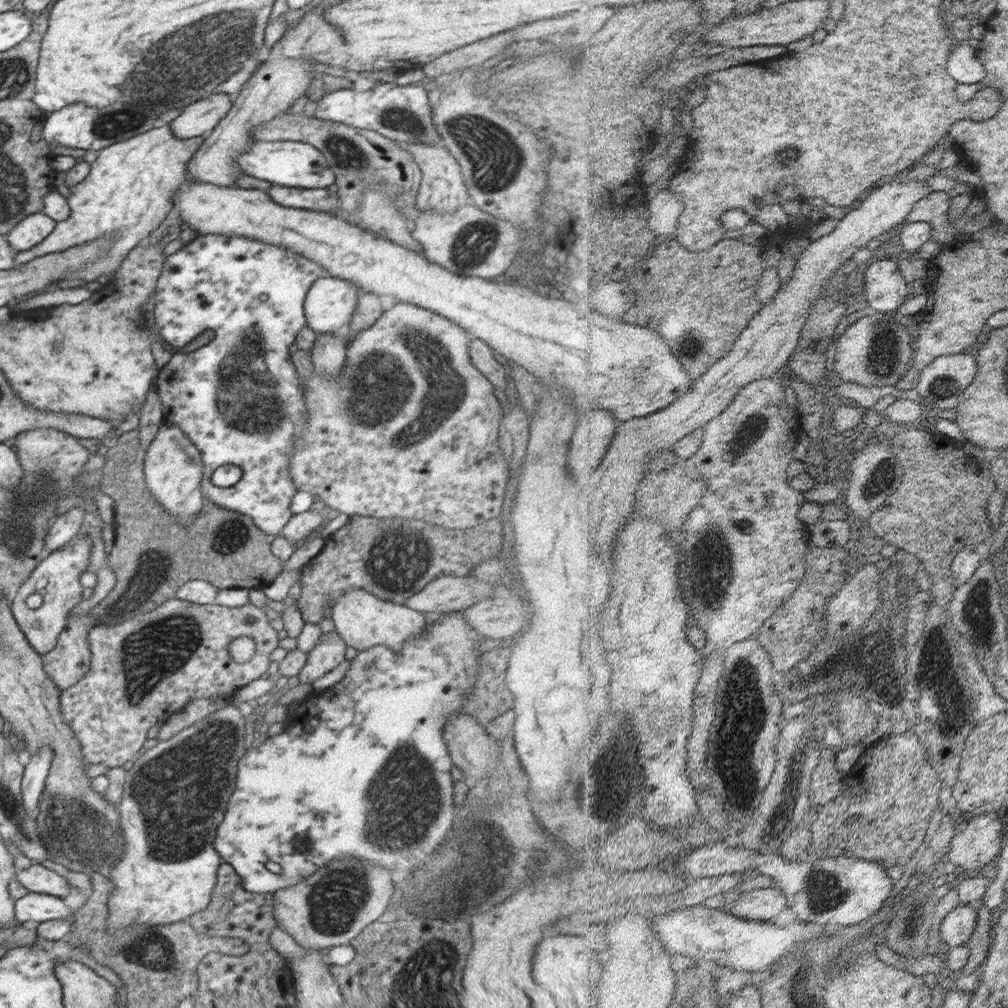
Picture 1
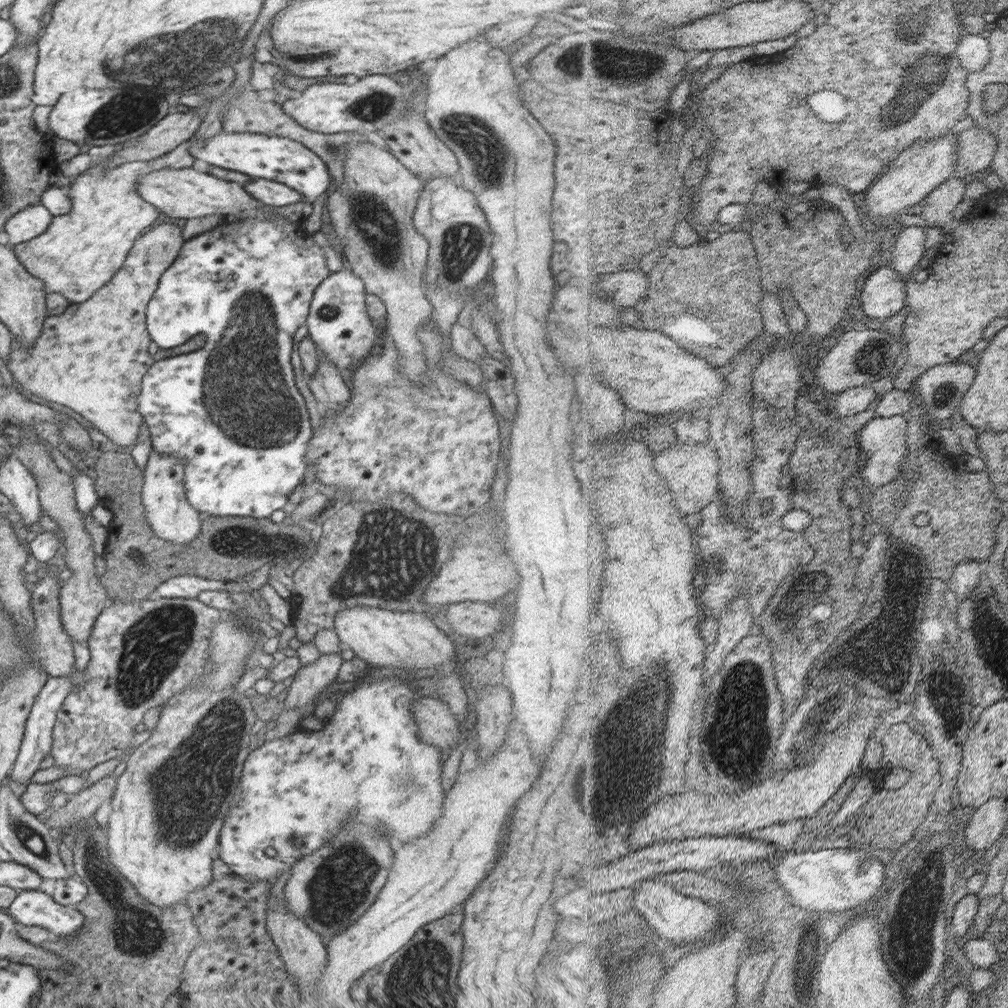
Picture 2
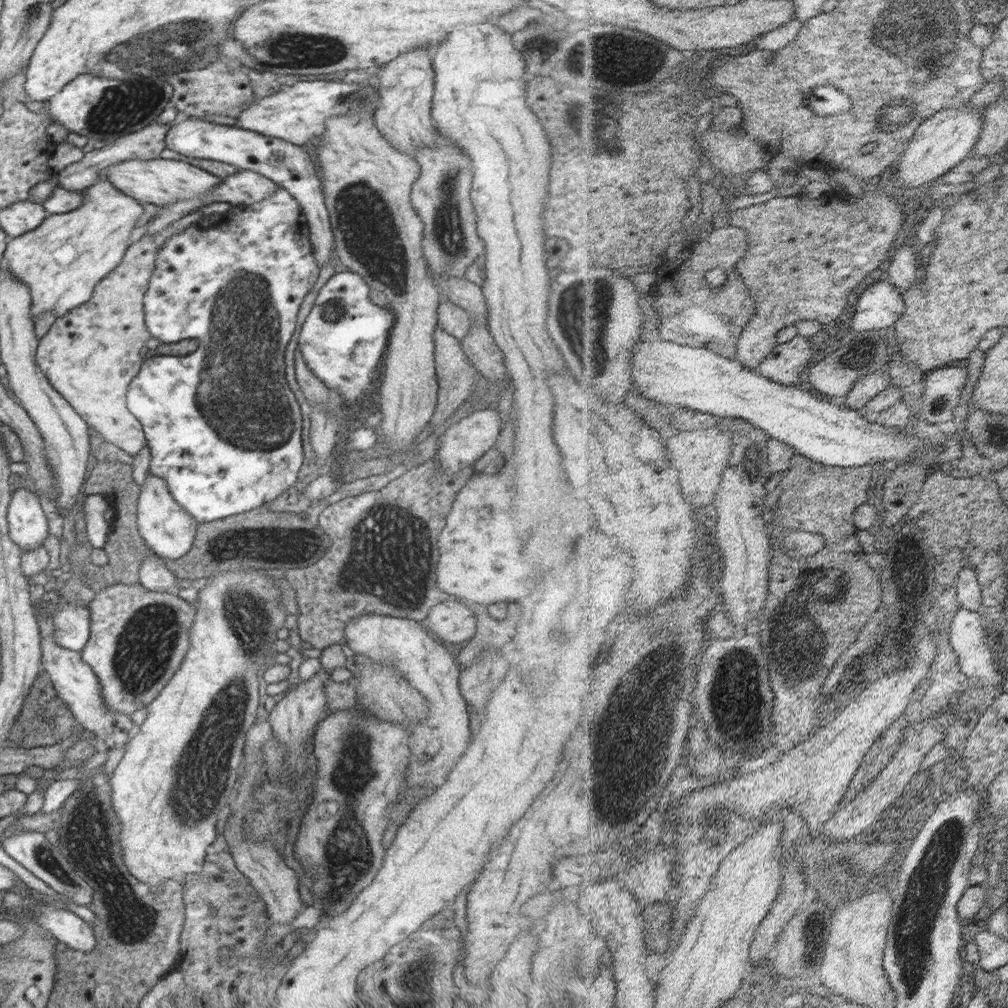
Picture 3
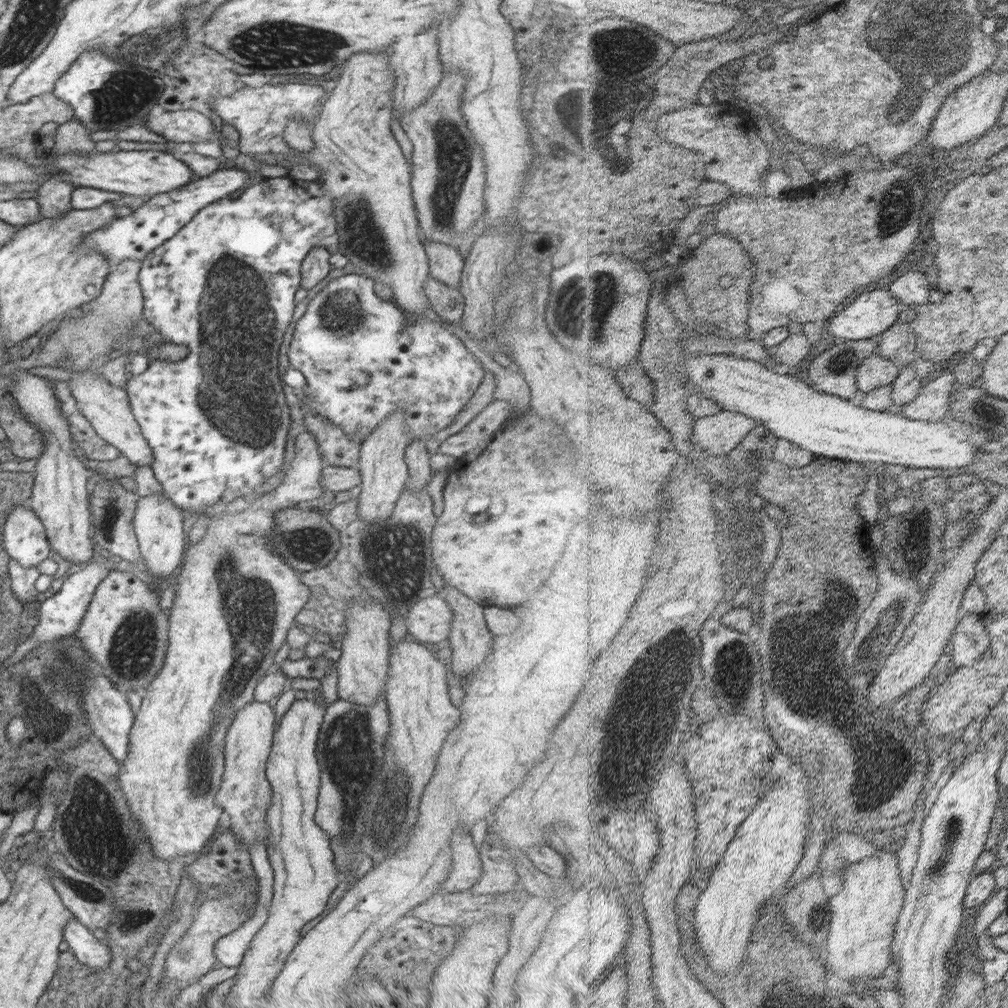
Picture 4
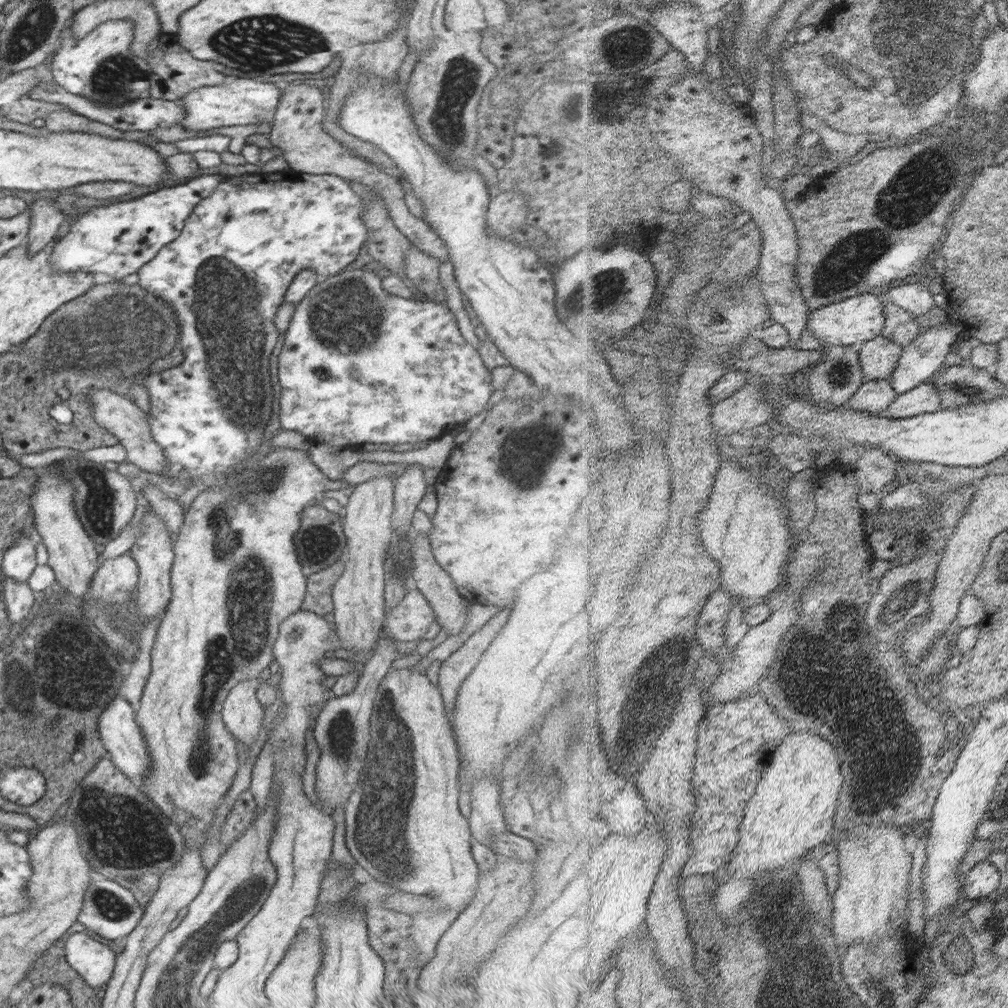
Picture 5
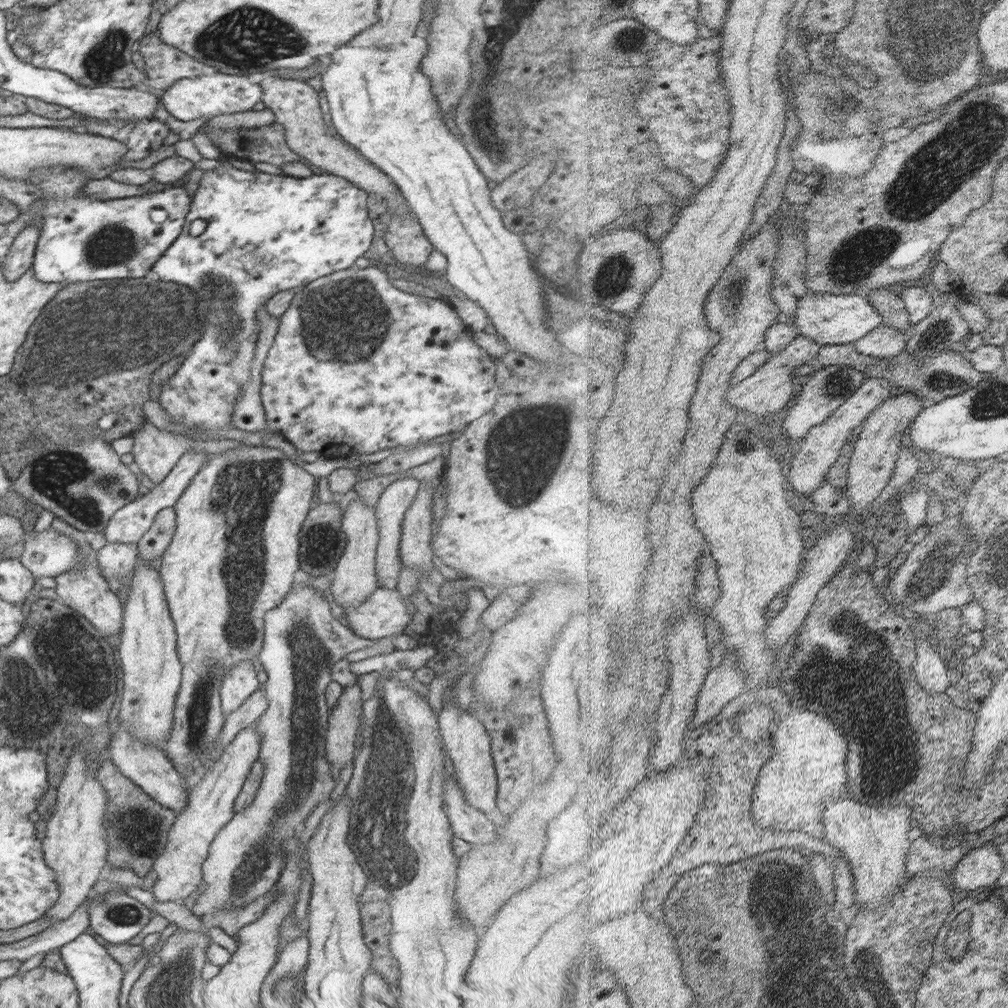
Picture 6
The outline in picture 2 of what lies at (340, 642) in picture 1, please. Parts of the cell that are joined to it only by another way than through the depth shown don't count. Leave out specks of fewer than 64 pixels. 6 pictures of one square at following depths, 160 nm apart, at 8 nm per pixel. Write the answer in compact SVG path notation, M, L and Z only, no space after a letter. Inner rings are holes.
M321 654L308 666L301 667L290 684L284 710L304 706L334 682L343 660L340 654Z

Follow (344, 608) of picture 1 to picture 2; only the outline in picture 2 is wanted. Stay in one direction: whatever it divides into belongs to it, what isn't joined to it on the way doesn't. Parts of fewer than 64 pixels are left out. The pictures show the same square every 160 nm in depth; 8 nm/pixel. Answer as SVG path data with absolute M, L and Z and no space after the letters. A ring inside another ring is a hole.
M350 607L335 614L333 630L339 639L354 651L355 656L365 660L371 667L390 667L398 671L415 671L436 668L433 677L428 677L426 692L446 703L455 717L462 723L467 717L468 695L462 686L460 662L454 661L455 644L428 618L426 612L393 611L378 607Z

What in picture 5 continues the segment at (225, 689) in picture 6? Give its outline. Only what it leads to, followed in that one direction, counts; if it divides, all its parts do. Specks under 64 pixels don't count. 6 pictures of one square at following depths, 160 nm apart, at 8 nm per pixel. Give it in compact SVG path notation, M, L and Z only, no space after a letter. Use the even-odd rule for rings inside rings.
M259 677L249 678L249 680L243 680L239 682L234 688L232 688L223 702L223 709L221 715L223 723L228 729L228 732L235 738L240 744L250 746L247 748L247 752L251 752L254 741L260 736L260 730L262 730L262 720L264 720L264 711L266 707L257 699L257 688L260 684Z

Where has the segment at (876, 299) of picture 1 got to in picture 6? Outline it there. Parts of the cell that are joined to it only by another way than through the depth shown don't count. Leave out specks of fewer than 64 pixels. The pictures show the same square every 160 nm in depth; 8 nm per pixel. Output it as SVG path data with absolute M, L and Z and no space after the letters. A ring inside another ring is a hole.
M811 293L800 301L795 322L802 335L823 345L857 343L885 322L884 315L865 294Z

